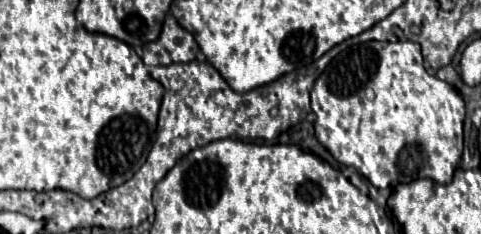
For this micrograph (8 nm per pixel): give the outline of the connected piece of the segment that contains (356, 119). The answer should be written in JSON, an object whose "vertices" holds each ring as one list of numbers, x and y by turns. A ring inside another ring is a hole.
{"vertices":[[371,40,343,50,317,78,310,98,312,111,317,114,314,123,317,140,337,162,357,168,375,188,391,188,419,178,431,178,439,184,451,182,463,152,465,104,451,84,427,74,417,42]]}

